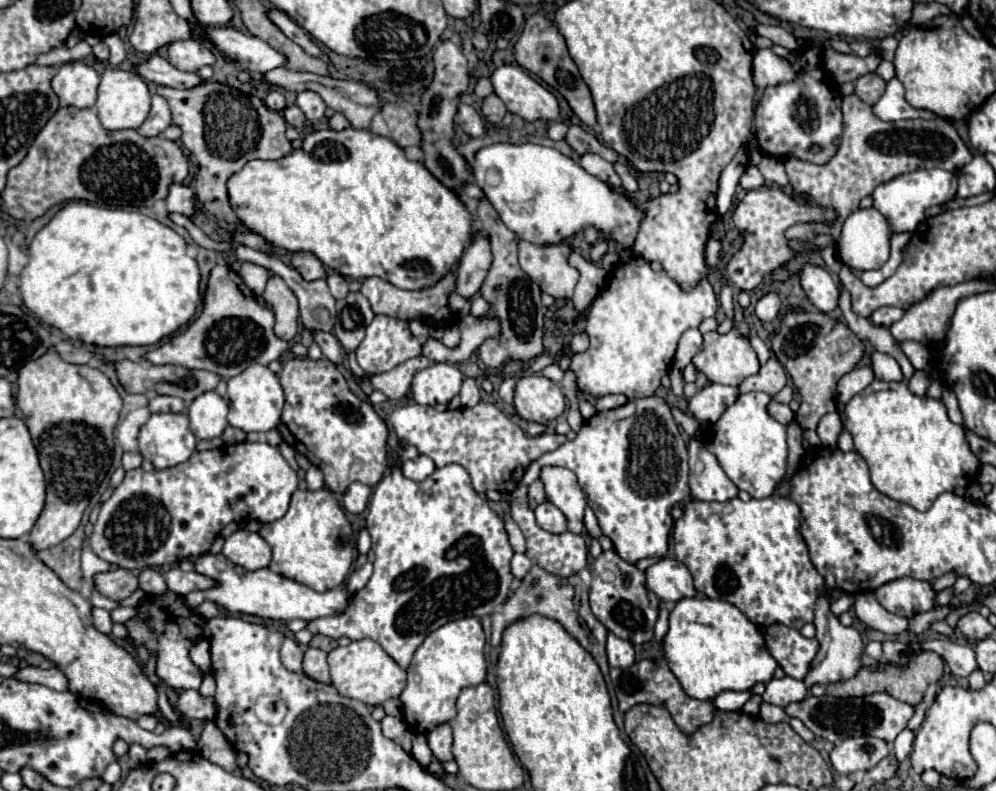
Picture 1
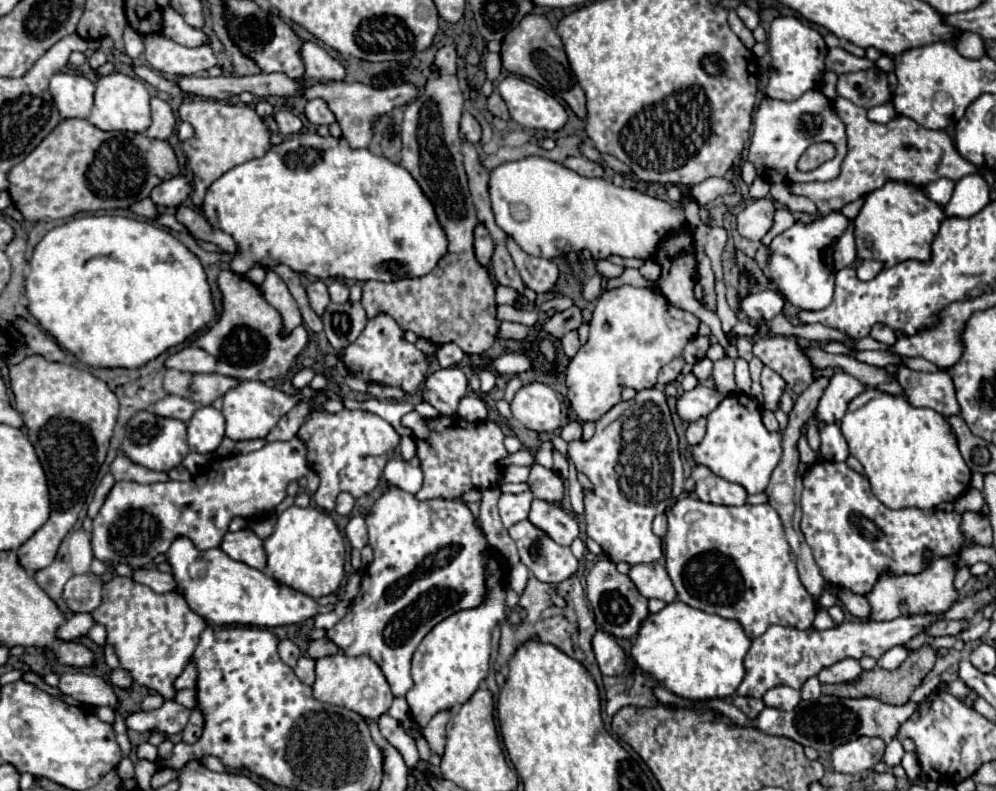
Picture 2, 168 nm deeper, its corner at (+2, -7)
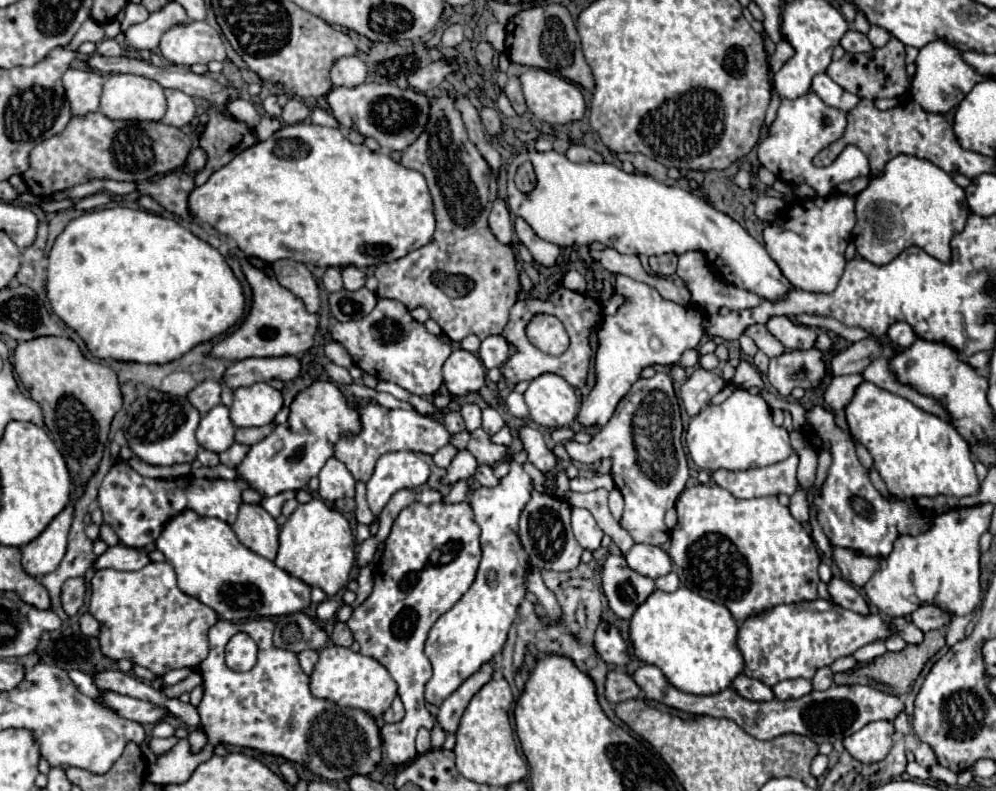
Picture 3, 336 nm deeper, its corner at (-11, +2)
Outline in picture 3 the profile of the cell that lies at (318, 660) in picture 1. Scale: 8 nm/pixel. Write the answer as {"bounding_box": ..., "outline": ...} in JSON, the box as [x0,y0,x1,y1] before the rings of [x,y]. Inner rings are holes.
{"bounding_box":[298,649,318,675],"outline":[[[306,649],[306,651],[300,651],[298,653],[298,661],[300,661],[300,667],[306,675],[310,675],[310,671],[314,669],[314,663],[318,661],[318,653],[312,651],[312,649]]]}

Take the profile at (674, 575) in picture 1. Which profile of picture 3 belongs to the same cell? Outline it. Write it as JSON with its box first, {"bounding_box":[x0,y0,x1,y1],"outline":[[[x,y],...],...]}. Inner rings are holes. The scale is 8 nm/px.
{"bounding_box":[624,543,672,579],"outline":[[[634,543],[624,557],[626,557],[630,569],[634,569],[640,575],[646,575],[650,579],[658,579],[672,571],[672,563],[670,563],[670,557],[666,555],[666,551],[660,547],[654,547],[654,545]]]}

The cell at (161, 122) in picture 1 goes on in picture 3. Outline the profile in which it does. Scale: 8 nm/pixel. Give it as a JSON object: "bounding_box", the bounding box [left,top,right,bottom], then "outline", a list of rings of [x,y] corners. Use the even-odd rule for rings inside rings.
{"bounding_box":[162,89,196,127],"outline":[[[166,89],[166,99],[168,99],[168,111],[162,123],[172,127],[184,127],[196,117],[196,105],[190,95],[178,89]]]}

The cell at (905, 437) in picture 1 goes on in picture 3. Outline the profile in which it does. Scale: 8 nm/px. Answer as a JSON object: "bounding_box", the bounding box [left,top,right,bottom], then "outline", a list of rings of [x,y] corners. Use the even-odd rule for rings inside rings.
{"bounding_box":[844,381,980,499],"outline":[[[862,381],[856,387],[854,397],[844,411],[850,433],[870,451],[874,467],[892,495],[900,499],[978,495],[980,483],[974,473],[970,447],[948,421],[942,421],[940,417],[914,407],[908,399],[868,381]]]}

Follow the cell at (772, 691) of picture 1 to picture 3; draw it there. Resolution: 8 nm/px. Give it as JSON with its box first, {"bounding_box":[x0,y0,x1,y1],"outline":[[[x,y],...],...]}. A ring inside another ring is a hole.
{"bounding_box":[772,679,812,701],"outline":[[[788,679],[788,681],[776,683],[772,691],[774,691],[774,697],[780,701],[800,699],[802,695],[808,695],[812,691],[812,683],[808,679]]]}

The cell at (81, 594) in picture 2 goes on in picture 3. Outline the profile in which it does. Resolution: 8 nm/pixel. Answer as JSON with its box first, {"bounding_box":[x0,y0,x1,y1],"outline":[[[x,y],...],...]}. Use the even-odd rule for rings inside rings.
{"bounding_box":[62,577,86,615],"outline":[[[74,577],[74,579],[68,579],[64,585],[62,585],[62,607],[66,611],[66,615],[76,615],[76,611],[82,607],[84,603],[84,595],[86,595],[86,581],[82,577]]]}

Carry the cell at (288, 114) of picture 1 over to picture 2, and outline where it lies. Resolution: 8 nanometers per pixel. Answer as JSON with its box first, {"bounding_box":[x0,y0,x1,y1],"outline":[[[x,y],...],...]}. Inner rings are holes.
{"bounding_box":[275,110,303,136],"outline":[[[279,110],[279,112],[275,114],[275,122],[277,122],[279,132],[281,132],[283,136],[297,134],[297,132],[301,132],[301,128],[303,128],[303,122],[301,122],[291,110]]]}

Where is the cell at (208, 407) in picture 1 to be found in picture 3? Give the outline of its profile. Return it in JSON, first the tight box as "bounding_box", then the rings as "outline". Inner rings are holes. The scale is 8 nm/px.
{"bounding_box":[196,405,234,453],"outline":[[[224,405],[208,411],[196,429],[198,443],[214,453],[226,451],[234,443],[234,425],[230,423],[230,411]]]}

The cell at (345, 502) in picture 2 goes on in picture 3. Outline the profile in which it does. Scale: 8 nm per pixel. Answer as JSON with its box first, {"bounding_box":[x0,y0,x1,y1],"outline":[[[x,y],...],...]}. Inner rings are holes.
{"bounding_box":[318,457,356,501],"outline":[[[336,457],[326,461],[318,479],[320,479],[318,493],[324,501],[354,498],[354,483],[356,481],[350,475],[350,471],[344,467],[344,463],[338,461]]]}

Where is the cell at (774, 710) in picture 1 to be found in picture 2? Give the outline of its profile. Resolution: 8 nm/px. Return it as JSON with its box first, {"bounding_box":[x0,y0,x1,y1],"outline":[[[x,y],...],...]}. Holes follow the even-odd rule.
{"bounding_box":[731,696,765,720],"outline":[[[733,696],[731,702],[751,720],[755,720],[761,714],[761,710],[765,708],[763,700],[753,700],[753,698],[743,698],[743,696]]]}

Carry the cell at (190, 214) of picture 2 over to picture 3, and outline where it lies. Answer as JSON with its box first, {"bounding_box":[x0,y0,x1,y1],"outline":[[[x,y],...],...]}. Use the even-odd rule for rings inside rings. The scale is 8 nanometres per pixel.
{"bounding_box":[136,169,194,221],"outline":[[[184,169],[170,171],[166,175],[156,175],[136,183],[136,191],[140,195],[152,197],[166,211],[176,213],[186,221],[194,221],[188,213],[188,195],[192,189],[194,189],[194,177]]]}

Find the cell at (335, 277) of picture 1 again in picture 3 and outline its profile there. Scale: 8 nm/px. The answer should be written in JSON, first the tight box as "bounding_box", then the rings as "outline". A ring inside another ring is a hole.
{"bounding_box":[342,267,366,291],"outline":[[[344,267],[342,269],[342,279],[344,279],[344,289],[348,291],[356,291],[366,283],[366,273],[358,267]]]}

